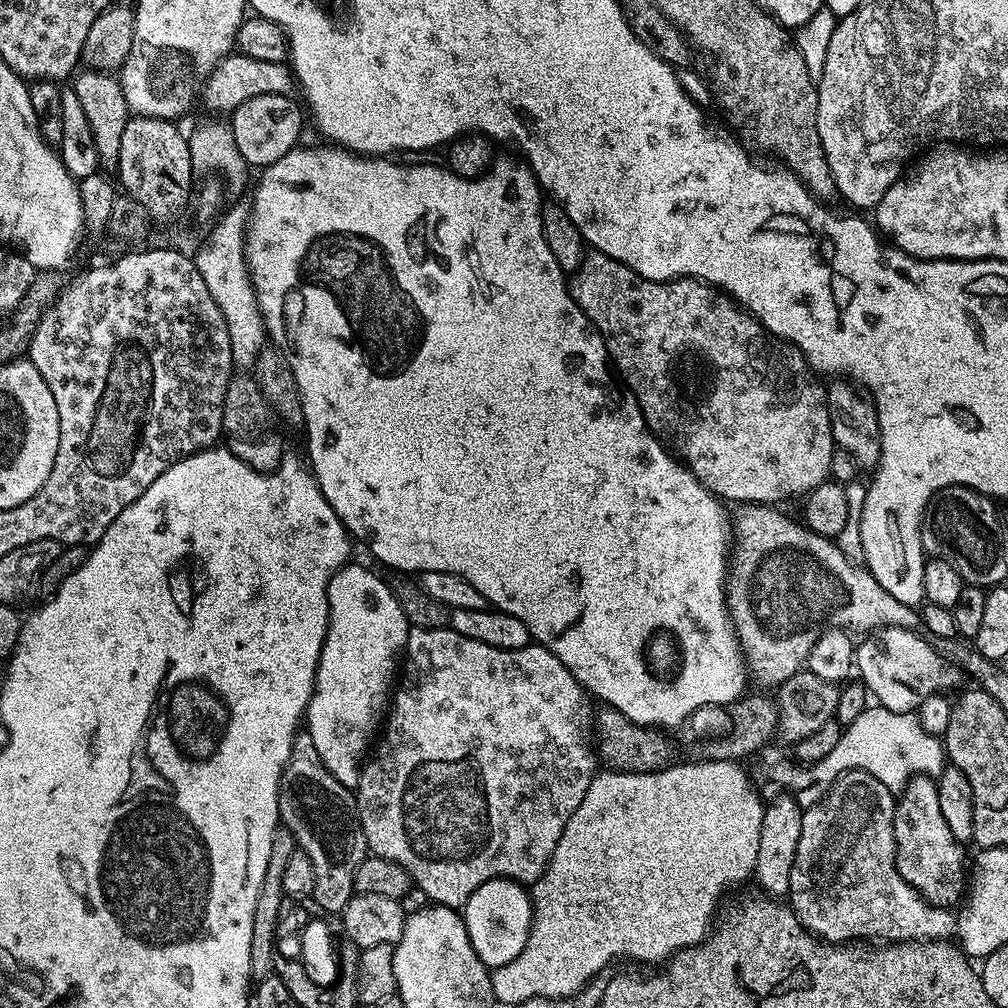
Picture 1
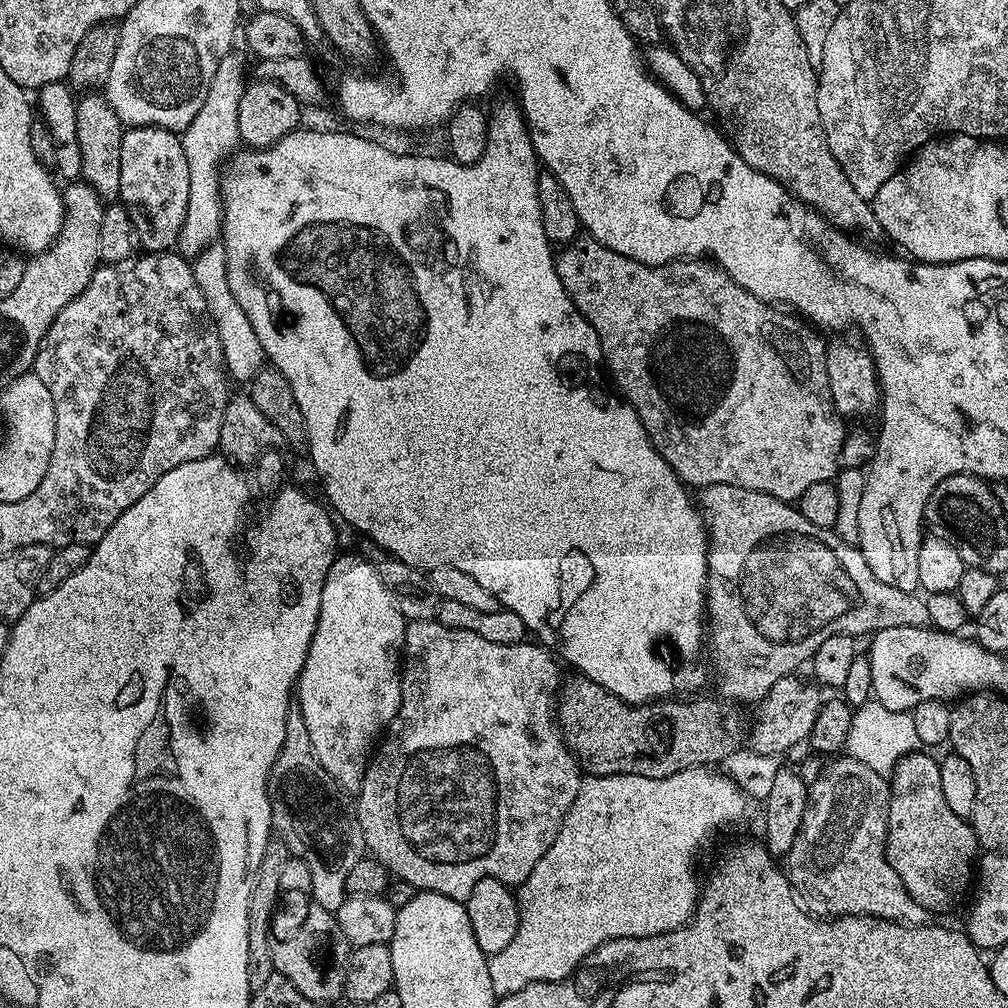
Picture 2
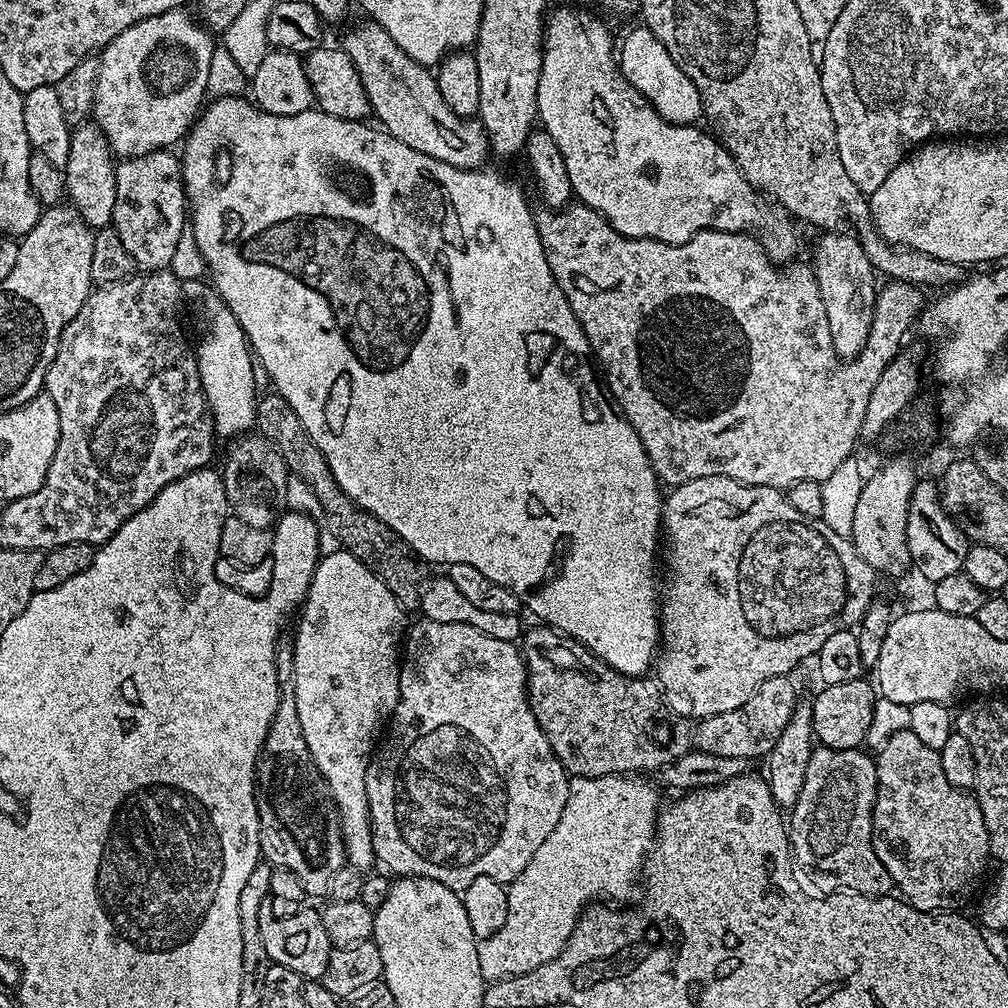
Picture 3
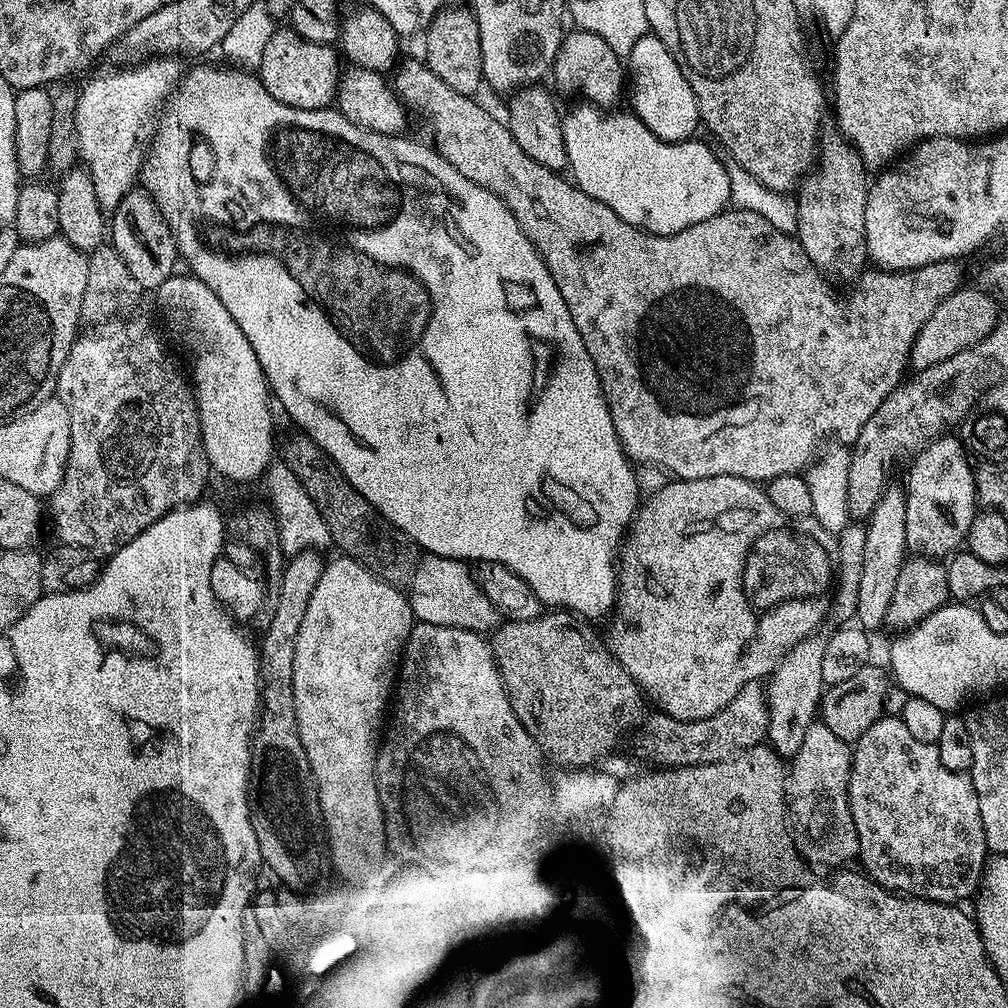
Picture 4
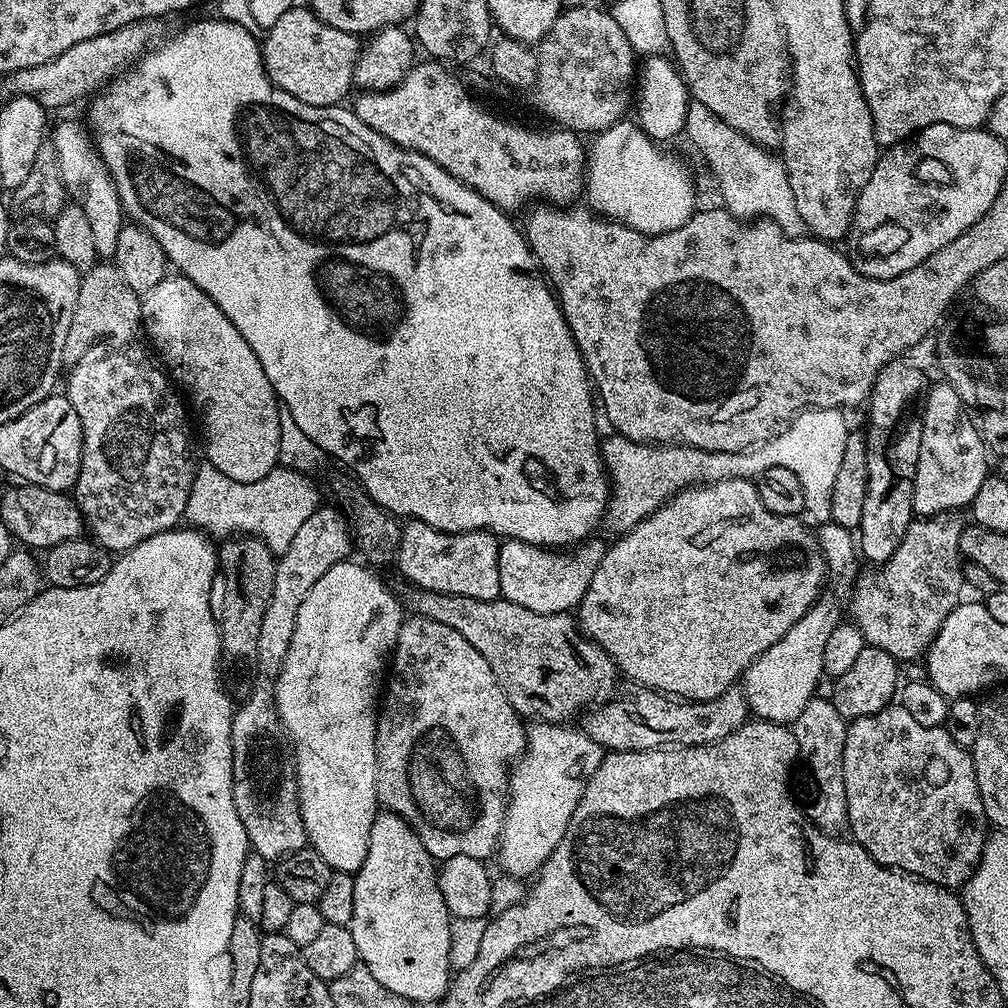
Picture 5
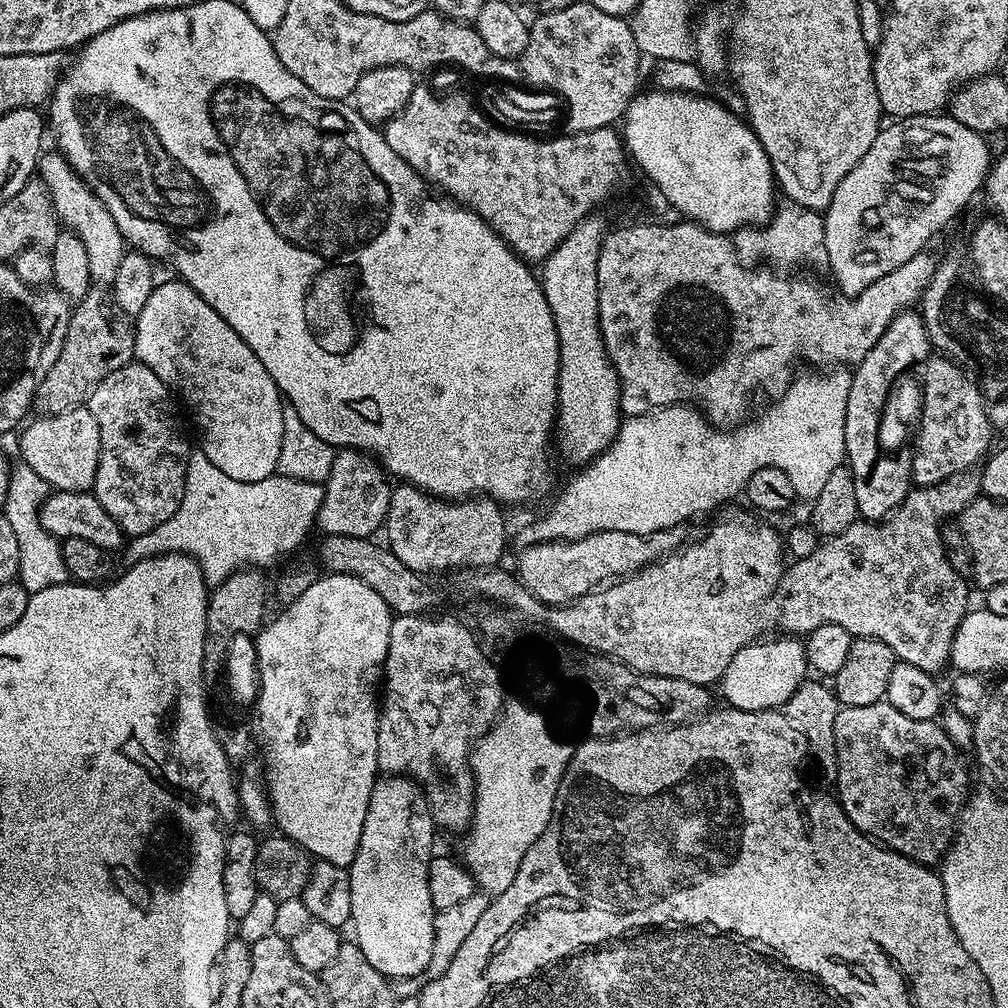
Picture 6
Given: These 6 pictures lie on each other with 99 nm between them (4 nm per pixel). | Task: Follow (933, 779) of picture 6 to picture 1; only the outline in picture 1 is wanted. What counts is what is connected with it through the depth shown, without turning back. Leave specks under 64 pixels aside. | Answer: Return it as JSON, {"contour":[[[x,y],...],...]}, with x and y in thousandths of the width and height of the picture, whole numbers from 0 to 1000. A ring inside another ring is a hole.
{"contour":[[[911,770],[892,787],[887,804],[887,831],[889,832],[889,858],[899,871],[924,897],[948,899],[958,885],[958,857],[953,834],[942,827],[938,812],[931,801],[931,784],[924,771]]]}

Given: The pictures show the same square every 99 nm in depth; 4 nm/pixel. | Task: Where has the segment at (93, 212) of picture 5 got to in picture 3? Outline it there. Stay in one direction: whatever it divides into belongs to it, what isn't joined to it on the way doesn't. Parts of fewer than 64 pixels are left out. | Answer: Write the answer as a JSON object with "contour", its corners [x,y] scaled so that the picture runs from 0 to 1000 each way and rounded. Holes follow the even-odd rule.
{"contour":[[[176,10],[145,18],[129,26],[129,30],[121,30],[121,34],[98,53],[99,68],[91,115],[116,156],[140,155],[171,145],[167,143],[178,144],[200,110],[202,95],[207,94],[205,78],[209,55],[215,45],[210,41],[211,33],[197,19],[189,20],[185,13]]]}

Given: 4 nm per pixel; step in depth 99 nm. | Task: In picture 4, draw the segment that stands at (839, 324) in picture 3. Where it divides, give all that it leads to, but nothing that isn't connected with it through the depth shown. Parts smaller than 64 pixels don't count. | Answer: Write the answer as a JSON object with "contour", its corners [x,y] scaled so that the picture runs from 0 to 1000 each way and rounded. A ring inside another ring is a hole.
{"contour":[[[832,138],[816,140],[812,151],[812,162],[793,184],[788,233],[810,267],[816,270],[822,279],[845,280],[858,269],[863,258],[859,244],[859,200],[863,171],[844,142],[840,138]]]}

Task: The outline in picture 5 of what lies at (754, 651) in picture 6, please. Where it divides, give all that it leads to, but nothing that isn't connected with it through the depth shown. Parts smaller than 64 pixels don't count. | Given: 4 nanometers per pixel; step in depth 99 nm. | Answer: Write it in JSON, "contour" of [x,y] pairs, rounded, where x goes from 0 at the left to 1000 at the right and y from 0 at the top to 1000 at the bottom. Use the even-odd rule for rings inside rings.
{"contour":[[[814,593],[806,603],[764,645],[754,650],[736,672],[738,691],[742,694],[742,701],[747,711],[765,714],[768,718],[785,719],[796,708],[800,696],[804,696],[810,689],[810,682],[817,671],[815,648],[819,645],[819,636],[823,629],[835,617],[833,599],[829,595]]]}

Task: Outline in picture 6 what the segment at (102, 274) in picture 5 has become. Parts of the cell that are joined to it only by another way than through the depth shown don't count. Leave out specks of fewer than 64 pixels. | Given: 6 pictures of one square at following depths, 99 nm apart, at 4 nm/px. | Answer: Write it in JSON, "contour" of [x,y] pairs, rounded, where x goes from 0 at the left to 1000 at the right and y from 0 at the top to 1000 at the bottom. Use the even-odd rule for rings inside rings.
{"contour":[[[99,286],[88,287],[68,311],[65,335],[63,336],[58,359],[39,380],[33,397],[35,406],[45,413],[53,413],[76,404],[103,373],[132,358],[133,333],[130,320],[115,311],[106,291]]]}

